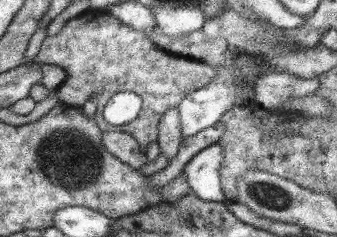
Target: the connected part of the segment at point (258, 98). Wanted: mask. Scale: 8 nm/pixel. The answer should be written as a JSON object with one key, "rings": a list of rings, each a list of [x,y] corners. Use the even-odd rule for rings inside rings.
{"rings":[[[277,72],[263,75],[255,81],[255,103],[266,110],[275,110],[290,97],[305,97],[314,94],[321,86],[318,77],[301,79],[293,73]]]}

